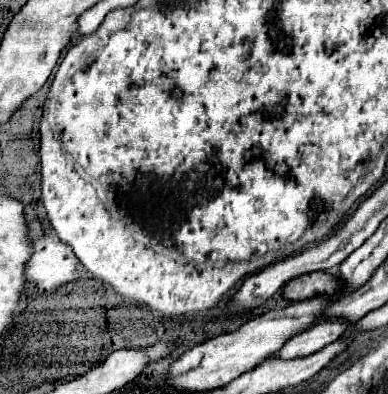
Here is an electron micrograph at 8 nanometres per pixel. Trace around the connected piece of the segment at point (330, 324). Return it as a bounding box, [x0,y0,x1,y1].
[274,319,348,357]

